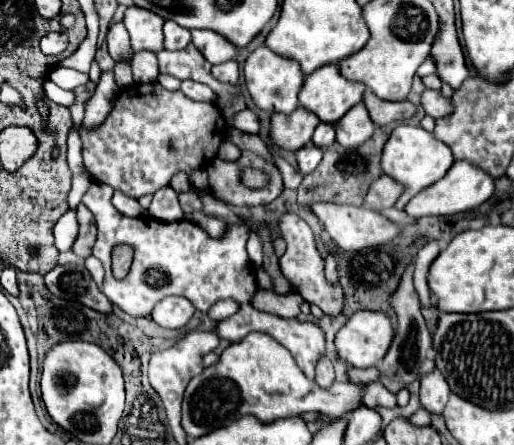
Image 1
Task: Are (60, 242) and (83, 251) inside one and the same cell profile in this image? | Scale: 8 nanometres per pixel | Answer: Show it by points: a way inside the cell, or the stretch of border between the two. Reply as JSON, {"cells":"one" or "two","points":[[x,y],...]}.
{"cells":"two","points":[[70,249],[73,246],[74,240],[77,238],[78,235],[78,221],[76,216],[76,210]]}

